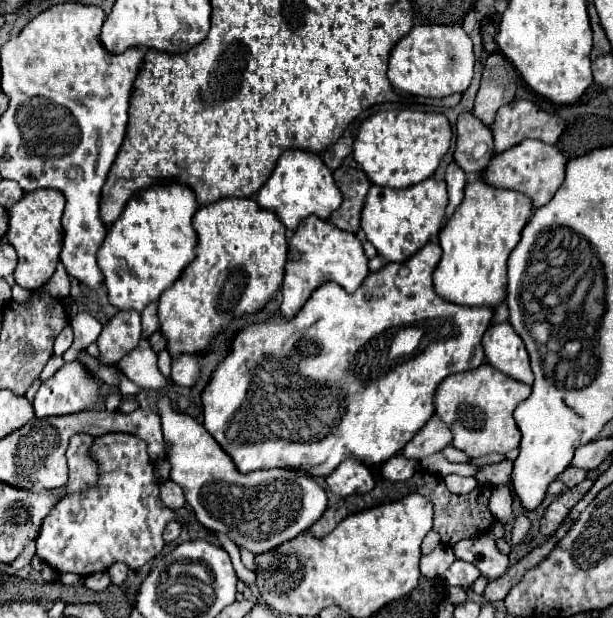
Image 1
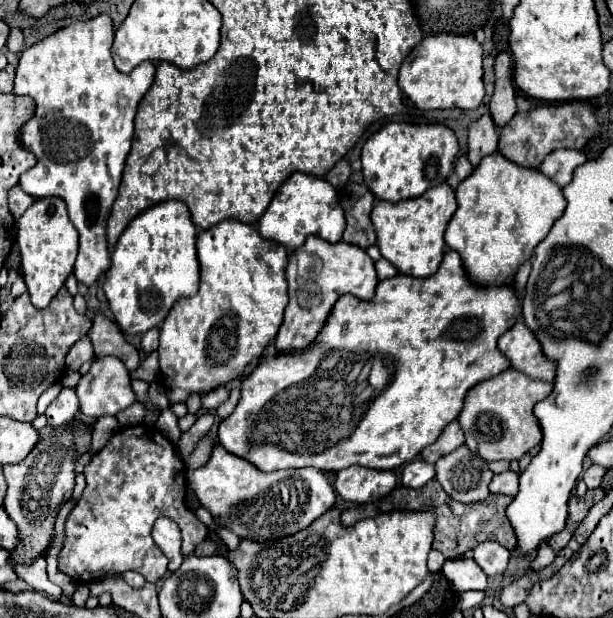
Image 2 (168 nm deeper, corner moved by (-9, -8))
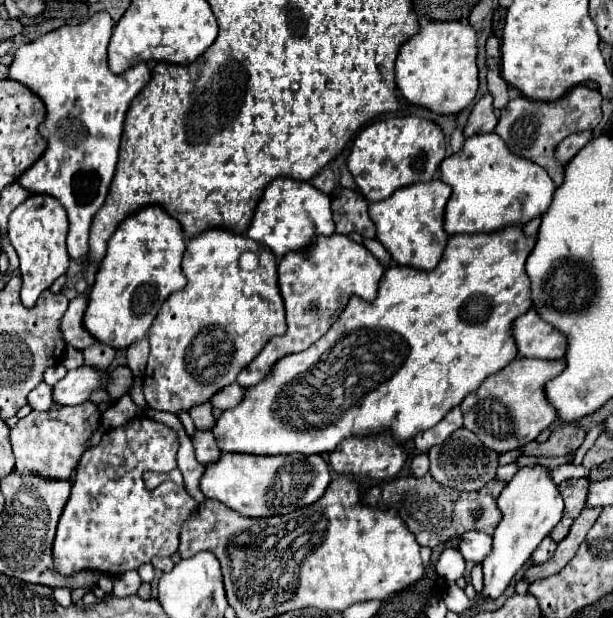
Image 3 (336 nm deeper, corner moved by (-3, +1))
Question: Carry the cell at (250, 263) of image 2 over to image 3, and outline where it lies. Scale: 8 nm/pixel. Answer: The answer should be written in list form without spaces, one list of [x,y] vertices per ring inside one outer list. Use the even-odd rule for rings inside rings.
[[[211,228],[187,242],[183,254],[183,274],[187,284],[183,290],[173,292],[161,306],[157,318],[149,328],[149,362],[143,378],[145,402],[153,410],[163,410],[171,414],[189,412],[197,404],[209,402],[217,390],[233,384],[237,374],[253,362],[253,358],[263,350],[269,338],[285,334],[285,310],[283,298],[277,286],[277,262],[269,250],[245,236],[233,234],[223,228]],[[243,252],[255,252],[259,256],[259,268],[253,272],[243,272],[239,268],[239,256]]]

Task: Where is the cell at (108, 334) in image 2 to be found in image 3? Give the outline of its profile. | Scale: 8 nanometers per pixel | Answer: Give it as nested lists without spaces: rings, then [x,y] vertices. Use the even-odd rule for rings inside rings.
[[[85,296],[73,298],[69,302],[67,312],[61,318],[61,336],[65,338],[67,344],[71,344],[71,346],[75,346],[79,350],[85,350],[91,344],[95,344],[91,334],[81,326],[81,318],[85,314],[85,304],[87,304]]]

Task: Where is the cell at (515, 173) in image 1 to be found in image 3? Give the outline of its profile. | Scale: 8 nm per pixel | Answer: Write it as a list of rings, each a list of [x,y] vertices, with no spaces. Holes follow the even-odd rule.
[[[591,130],[581,132],[581,134],[571,134],[571,136],[567,136],[567,138],[557,146],[557,152],[555,152],[557,160],[563,162],[563,164],[567,164],[591,138],[593,138],[593,132],[591,132]]]

